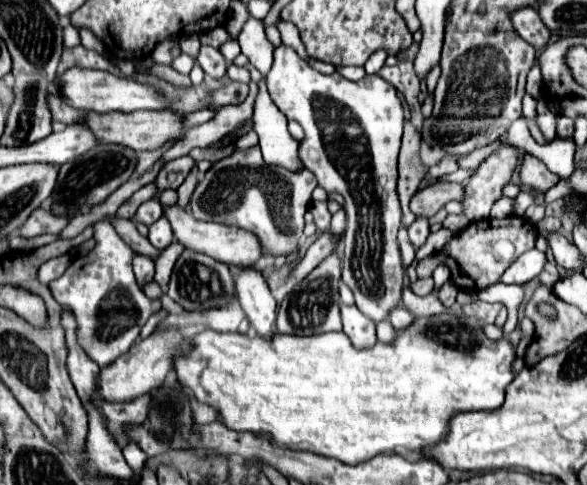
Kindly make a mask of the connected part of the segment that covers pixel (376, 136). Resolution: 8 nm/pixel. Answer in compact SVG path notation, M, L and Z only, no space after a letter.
M285 45L275 49L275 61L265 77L265 83L273 103L285 113L285 117L295 119L303 127L305 137L299 141L299 155L305 167L317 175L319 187L325 191L339 191L345 197L347 229L343 235L343 283L353 291L357 309L373 319L373 323L379 323L387 319L389 311L399 305L405 277L397 245L401 207L395 185L397 155L403 133L403 107L397 91L379 75L369 75L361 81L349 81L339 73L317 73L293 51L293 47Z

